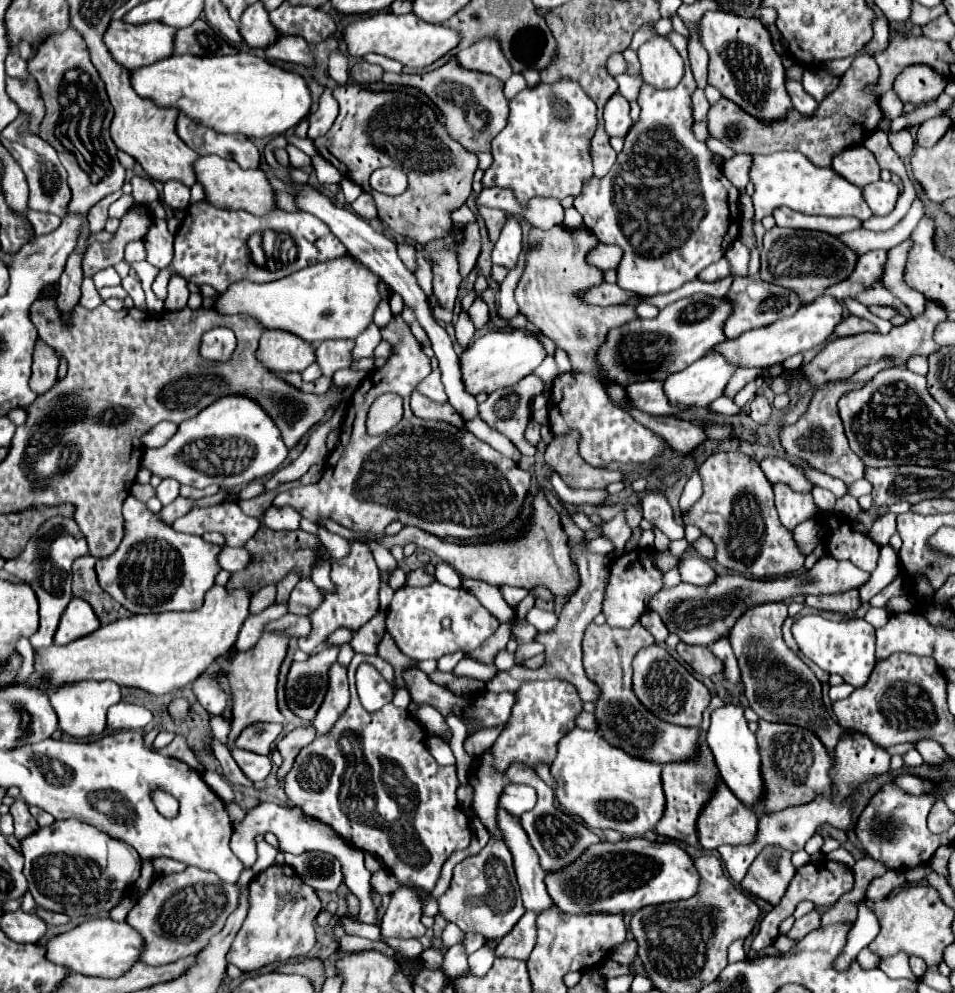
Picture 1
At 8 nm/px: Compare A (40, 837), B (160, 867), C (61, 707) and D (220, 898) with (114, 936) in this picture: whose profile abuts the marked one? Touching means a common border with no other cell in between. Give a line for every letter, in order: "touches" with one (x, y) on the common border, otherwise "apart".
A: touches (99, 916)
B: apart
C: apart
D: touches (142, 938)

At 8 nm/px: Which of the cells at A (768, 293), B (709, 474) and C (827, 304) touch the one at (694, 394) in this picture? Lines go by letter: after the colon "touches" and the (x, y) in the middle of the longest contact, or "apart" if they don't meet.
A: apart
B: apart
C: touches (726, 358)

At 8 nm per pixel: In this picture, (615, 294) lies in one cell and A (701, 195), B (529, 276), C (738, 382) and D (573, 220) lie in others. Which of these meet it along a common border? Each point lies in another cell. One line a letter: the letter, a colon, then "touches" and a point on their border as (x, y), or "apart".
A: touches (627, 289)
B: touches (600, 305)
C: apart
D: apart

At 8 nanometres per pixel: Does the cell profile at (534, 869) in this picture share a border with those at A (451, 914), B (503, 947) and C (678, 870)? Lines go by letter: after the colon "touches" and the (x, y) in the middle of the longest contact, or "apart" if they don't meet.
A: touches (514, 872)
B: touches (532, 910)
C: touches (547, 890)

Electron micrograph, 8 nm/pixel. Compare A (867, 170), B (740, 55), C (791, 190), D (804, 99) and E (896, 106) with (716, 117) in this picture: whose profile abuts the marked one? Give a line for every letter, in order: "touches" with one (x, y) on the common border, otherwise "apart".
A: touches (843, 150)
B: touches (755, 116)
C: touches (795, 151)
D: touches (804, 115)
E: touches (880, 107)

